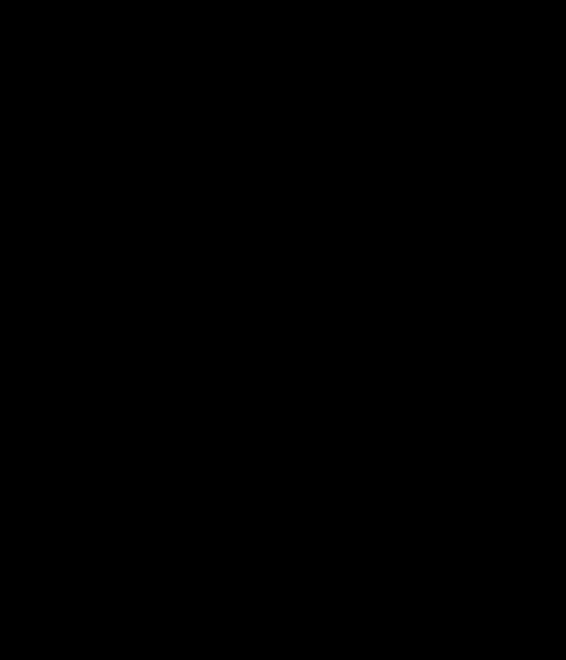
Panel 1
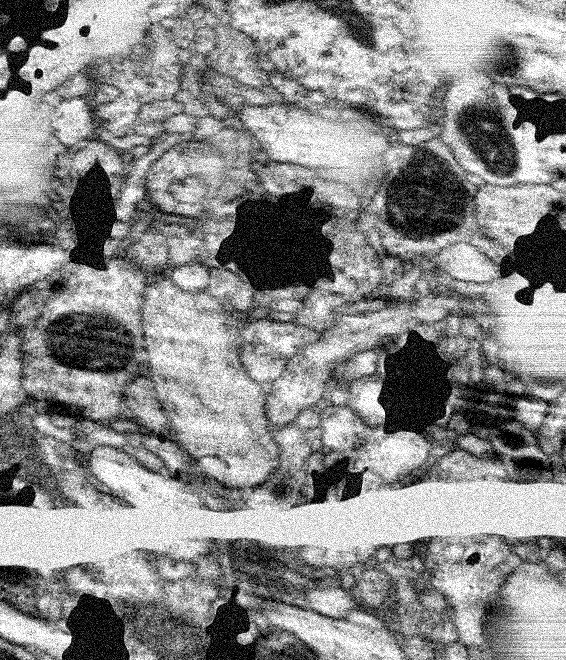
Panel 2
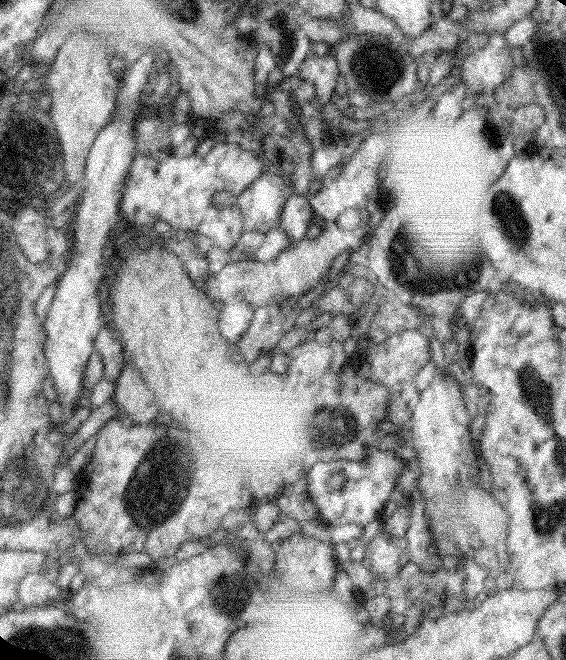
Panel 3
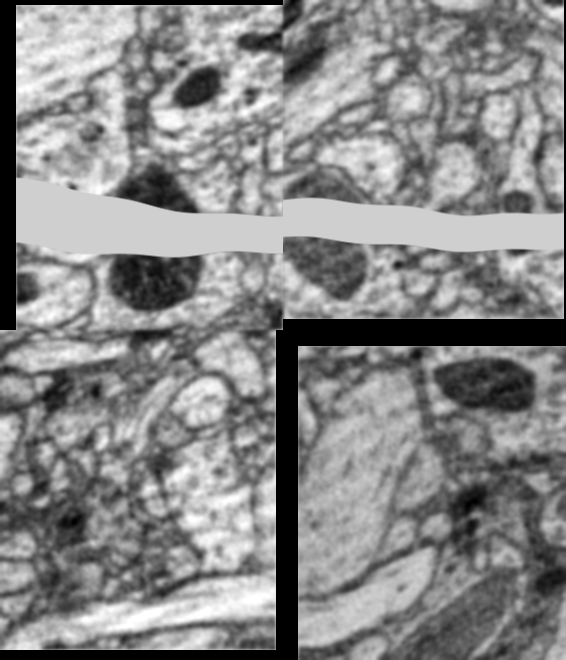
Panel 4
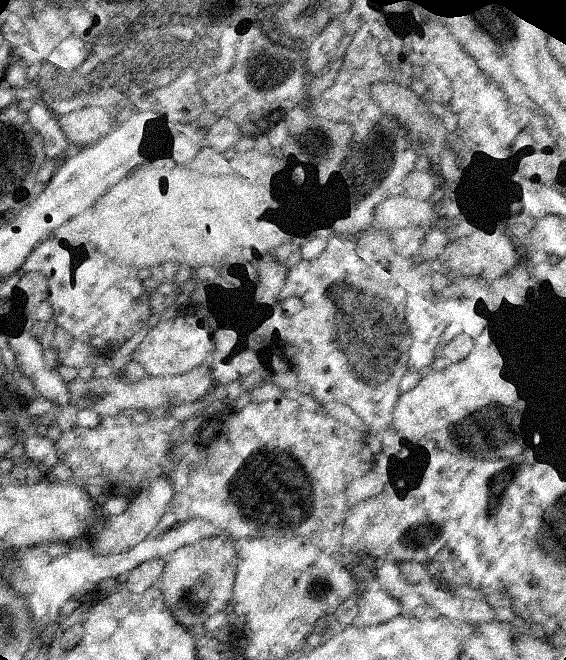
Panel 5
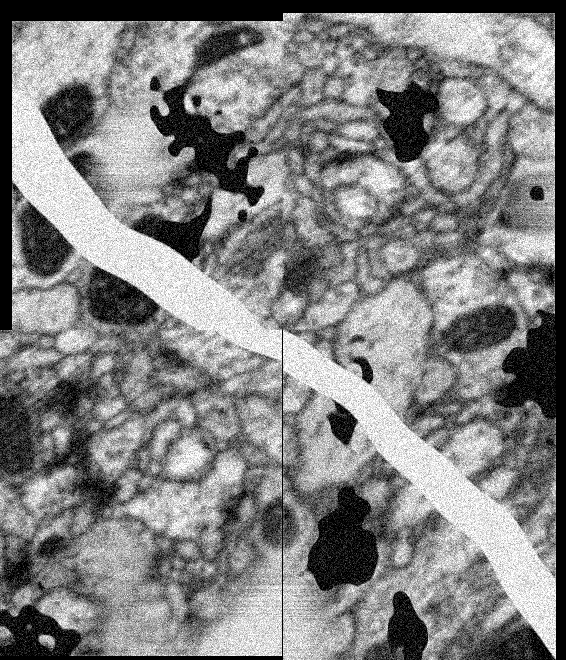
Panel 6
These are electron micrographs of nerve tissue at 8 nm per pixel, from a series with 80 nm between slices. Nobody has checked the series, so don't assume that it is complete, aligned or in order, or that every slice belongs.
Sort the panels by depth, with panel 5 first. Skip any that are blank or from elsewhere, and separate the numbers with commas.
5, 4, 3, 2, 6

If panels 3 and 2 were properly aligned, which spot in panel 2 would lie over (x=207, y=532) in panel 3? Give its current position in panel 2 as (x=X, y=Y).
(x=74, y=271)

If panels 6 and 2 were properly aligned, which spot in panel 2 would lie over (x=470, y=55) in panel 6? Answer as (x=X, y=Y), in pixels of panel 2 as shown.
(x=58, y=76)

